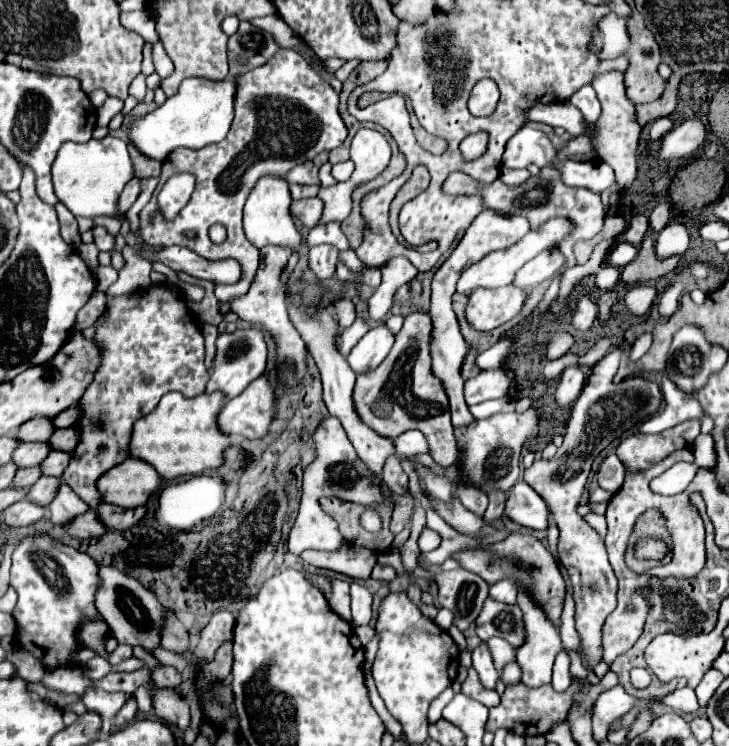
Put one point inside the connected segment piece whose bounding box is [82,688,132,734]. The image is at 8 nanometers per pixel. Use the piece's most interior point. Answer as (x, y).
(107, 704)

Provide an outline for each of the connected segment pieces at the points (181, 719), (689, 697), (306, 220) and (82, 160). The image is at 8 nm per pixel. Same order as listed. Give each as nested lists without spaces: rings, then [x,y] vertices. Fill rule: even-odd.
[[[160,688],[154,696],[154,714],[164,720],[166,724],[178,726],[180,730],[186,730],[190,724],[190,708],[188,700],[184,700],[176,690]]]
[[[690,686],[674,690],[662,702],[666,706],[670,706],[672,710],[678,710],[678,712],[698,712],[698,708],[700,708],[700,704],[696,700],[696,694],[694,694],[694,690]]]
[[[302,198],[302,200],[292,200],[290,212],[296,216],[306,228],[314,228],[316,222],[320,220],[322,214],[322,200],[320,198]]]
[[[106,136],[102,140],[90,140],[84,144],[66,142],[52,164],[52,180],[54,192],[58,200],[74,214],[74,216],[118,216],[118,196],[126,182],[132,178],[132,162],[126,150],[126,142],[120,138]]]

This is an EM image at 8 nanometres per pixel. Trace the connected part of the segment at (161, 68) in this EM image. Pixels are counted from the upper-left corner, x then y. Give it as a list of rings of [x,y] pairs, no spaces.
[[[160,42],[152,44],[152,62],[154,62],[156,72],[160,74],[160,78],[166,78],[166,76],[170,76],[170,74],[172,74],[174,64],[172,64],[172,60],[168,58],[168,54],[166,54],[164,46],[160,46]]]

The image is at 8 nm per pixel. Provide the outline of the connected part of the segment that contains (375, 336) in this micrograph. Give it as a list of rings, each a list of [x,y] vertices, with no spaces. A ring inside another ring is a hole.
[[[380,324],[374,326],[372,330],[368,330],[360,342],[352,348],[350,356],[348,356],[348,364],[356,374],[364,374],[368,370],[374,370],[390,352],[394,344],[394,336],[392,332]]]

